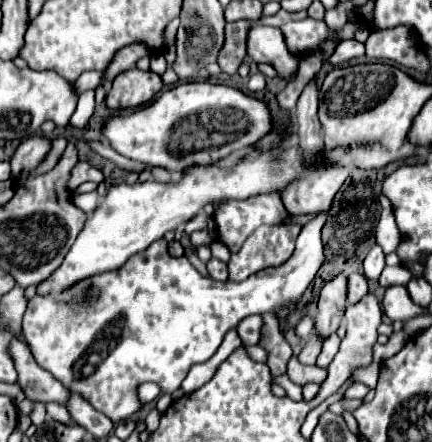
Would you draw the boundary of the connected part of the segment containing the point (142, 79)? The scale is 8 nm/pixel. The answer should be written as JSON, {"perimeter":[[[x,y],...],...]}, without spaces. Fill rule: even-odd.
{"perimeter":[[[131,68],[127,72],[121,72],[107,92],[107,108],[125,110],[145,106],[161,90],[161,86],[161,78],[151,70],[143,72],[139,68]]]}

